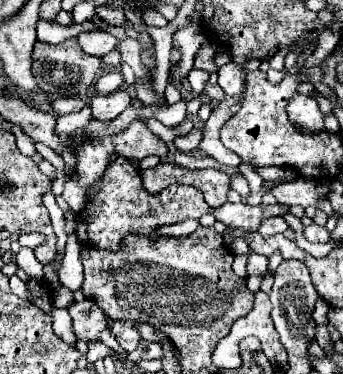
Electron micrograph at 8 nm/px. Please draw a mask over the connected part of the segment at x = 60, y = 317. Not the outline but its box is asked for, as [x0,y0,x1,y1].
[51,308,77,344]

